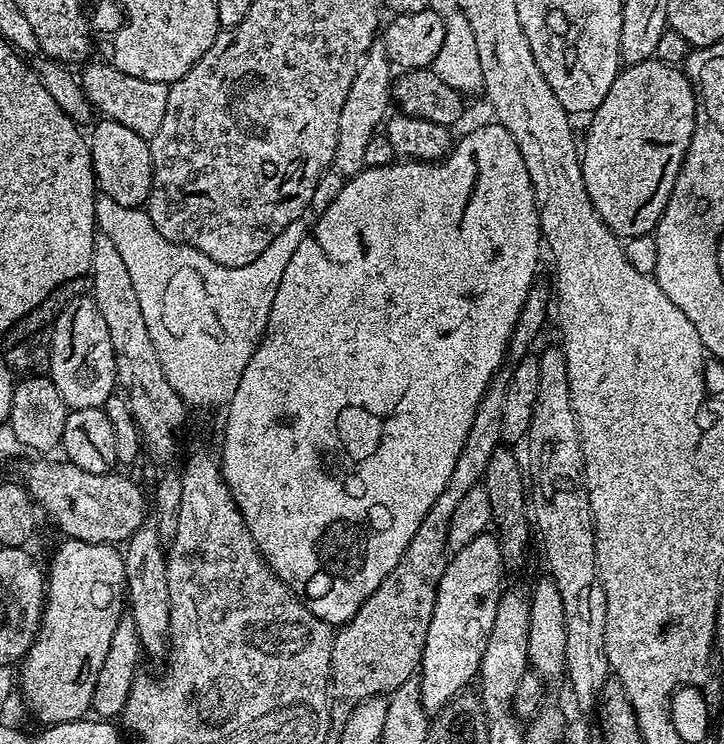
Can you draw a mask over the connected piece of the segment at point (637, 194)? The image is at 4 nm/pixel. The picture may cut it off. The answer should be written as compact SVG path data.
M653 58L621 67L606 98L602 98L602 106L591 113L588 133L584 140L582 136L580 169L594 210L615 236L627 238L655 233L684 155L688 153L696 125L697 103L698 93L683 71L677 65L664 64Z

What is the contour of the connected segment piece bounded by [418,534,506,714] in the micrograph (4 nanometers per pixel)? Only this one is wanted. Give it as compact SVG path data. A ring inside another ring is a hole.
M485 534L474 542L451 553L438 594L434 602L434 614L426 630L424 653L420 659L418 679L420 697L425 712L442 711L453 698L461 695L468 683L480 671L482 650L486 650L486 638L490 638L490 626L494 626L494 610L498 610L502 583L500 575L506 569L498 550L495 535Z

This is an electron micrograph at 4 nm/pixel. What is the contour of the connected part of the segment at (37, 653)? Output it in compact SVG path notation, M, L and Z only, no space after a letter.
M67 538L61 541L52 556L52 565L46 568L46 599L44 612L40 615L40 628L28 652L18 664L19 695L20 692L24 695L25 706L44 726L79 720L91 709L98 670L102 670L106 654L110 654L110 638L114 638L114 626L118 626L126 608L124 557L121 549L110 544Z

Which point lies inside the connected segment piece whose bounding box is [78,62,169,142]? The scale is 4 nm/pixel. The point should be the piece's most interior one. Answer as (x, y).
(141, 106)

